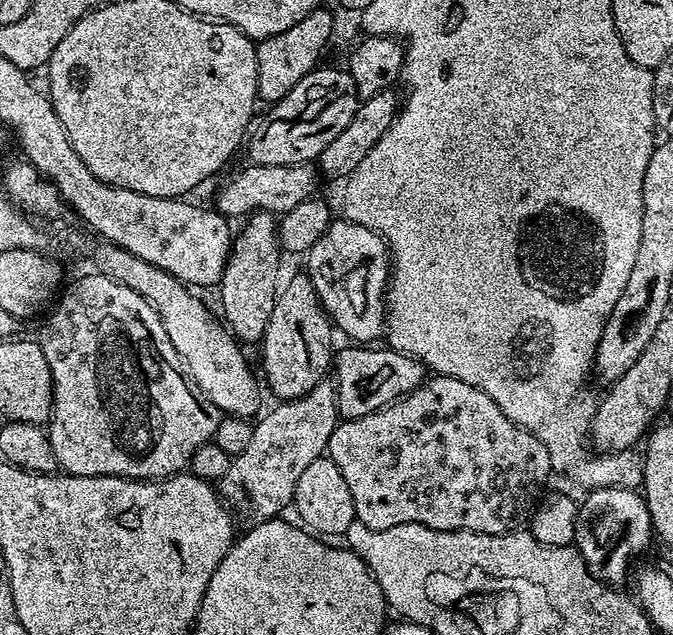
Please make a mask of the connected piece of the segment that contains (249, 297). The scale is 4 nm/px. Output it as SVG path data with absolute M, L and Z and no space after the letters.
M252 213L243 224L240 234L238 232L233 239L218 291L224 314L222 318L229 331L241 343L256 344L264 337L265 326L276 301L282 249L279 245L278 222L273 213Z

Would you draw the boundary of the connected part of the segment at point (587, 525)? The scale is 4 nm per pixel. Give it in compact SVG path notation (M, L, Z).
M593 488L585 496L576 509L574 546L594 578L604 584L623 585L627 576L629 579L632 559L654 544L650 510L636 488Z

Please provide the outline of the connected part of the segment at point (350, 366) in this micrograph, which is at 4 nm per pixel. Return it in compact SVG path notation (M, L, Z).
M348 346L335 353L334 383L336 385L336 410L340 420L357 420L399 400L401 396L420 387L426 379L426 369L421 360L395 352L387 346Z

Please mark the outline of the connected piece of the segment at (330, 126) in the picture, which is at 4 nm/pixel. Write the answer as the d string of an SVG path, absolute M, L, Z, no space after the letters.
M343 67L312 69L286 98L267 109L264 117L251 125L246 136L248 160L262 166L286 166L288 164L307 164L315 161L350 126L358 107L356 87L350 74Z

